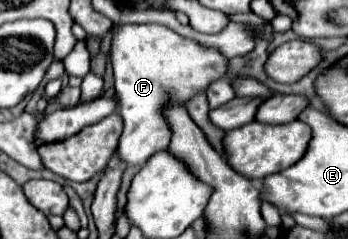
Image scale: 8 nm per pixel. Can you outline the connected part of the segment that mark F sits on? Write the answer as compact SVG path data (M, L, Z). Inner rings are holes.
M118 25L112 29L110 61L114 67L116 95L118 95L118 113L124 119L124 131L120 135L116 153L118 159L128 165L144 165L154 153L162 151L170 143L170 129L164 117L160 115L162 107L178 99L186 103L196 91L226 73L228 59L218 49L206 49L194 39L180 37L166 25Z

